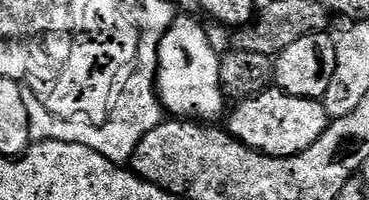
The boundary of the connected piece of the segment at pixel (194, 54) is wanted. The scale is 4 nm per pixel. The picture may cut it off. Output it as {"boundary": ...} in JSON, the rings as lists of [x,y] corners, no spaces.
{"boundary":[[[174,18],[171,29],[167,29],[159,45],[157,96],[161,98],[162,108],[170,116],[196,117],[201,121],[213,121],[216,120],[213,118],[221,110],[224,112],[227,107],[227,100],[225,94],[221,92],[219,81],[221,55],[213,48],[208,33],[193,19],[196,18]]]}

